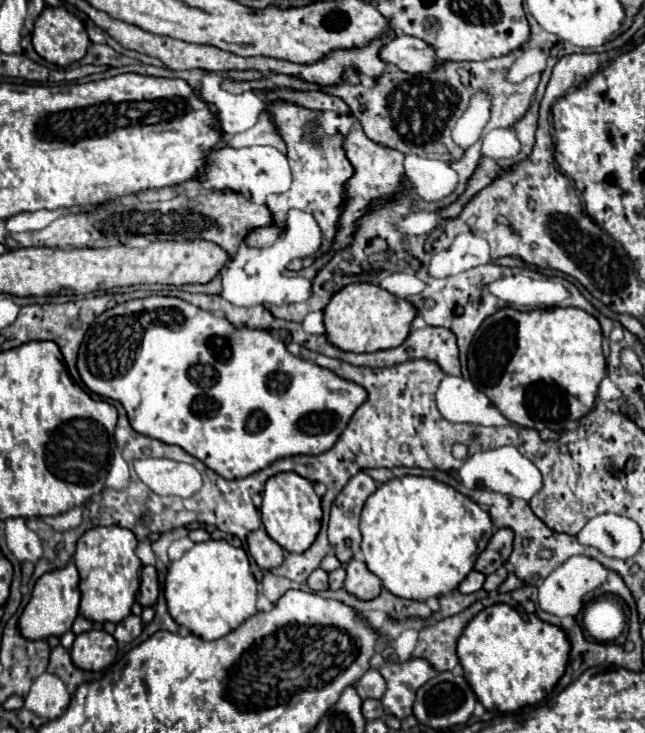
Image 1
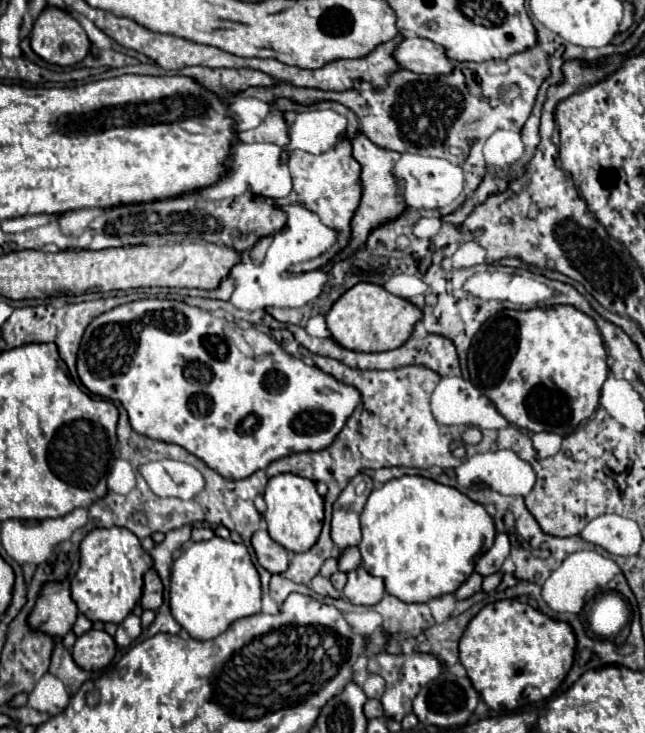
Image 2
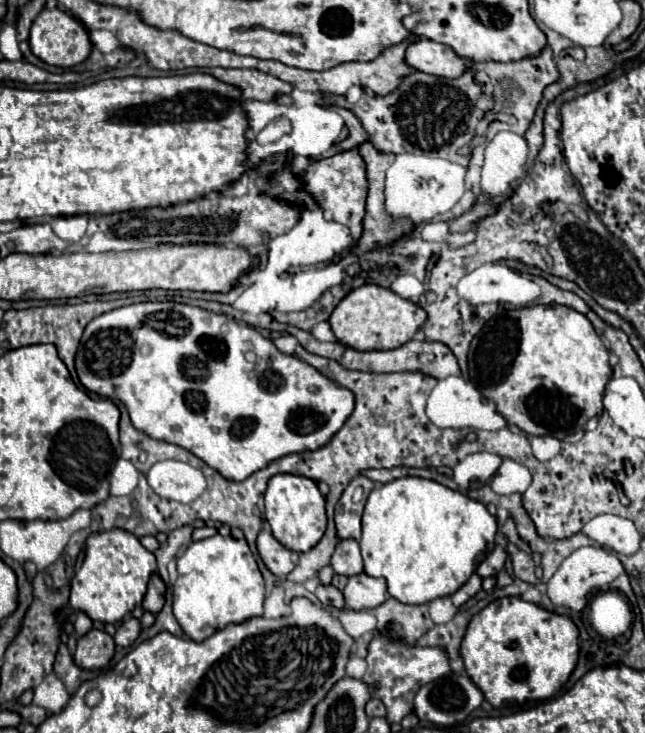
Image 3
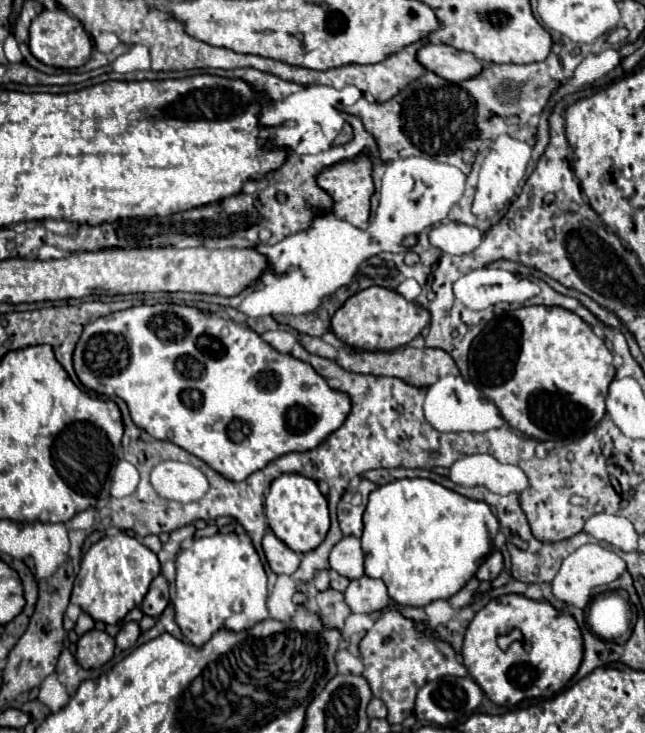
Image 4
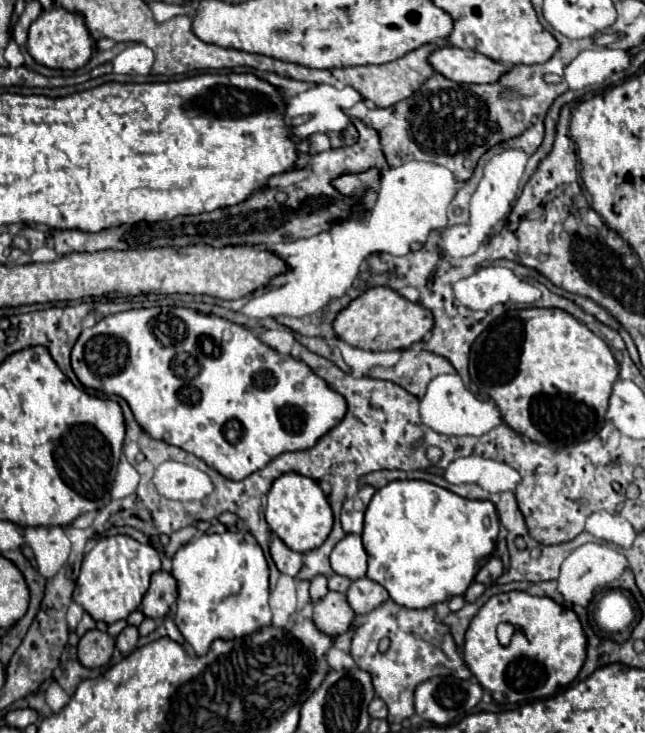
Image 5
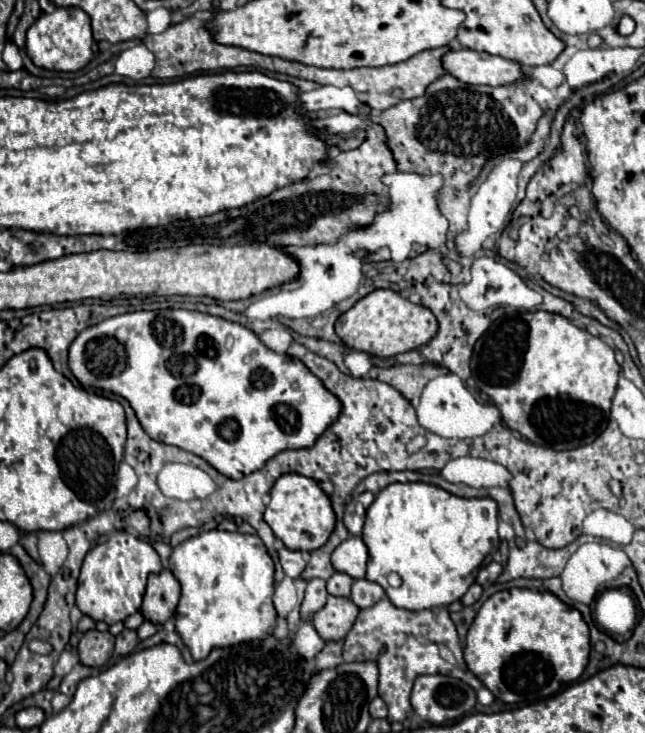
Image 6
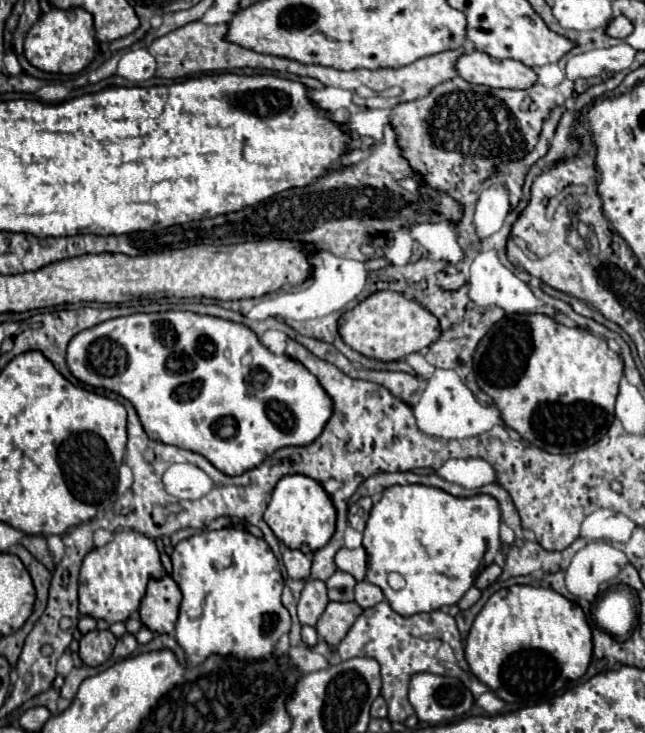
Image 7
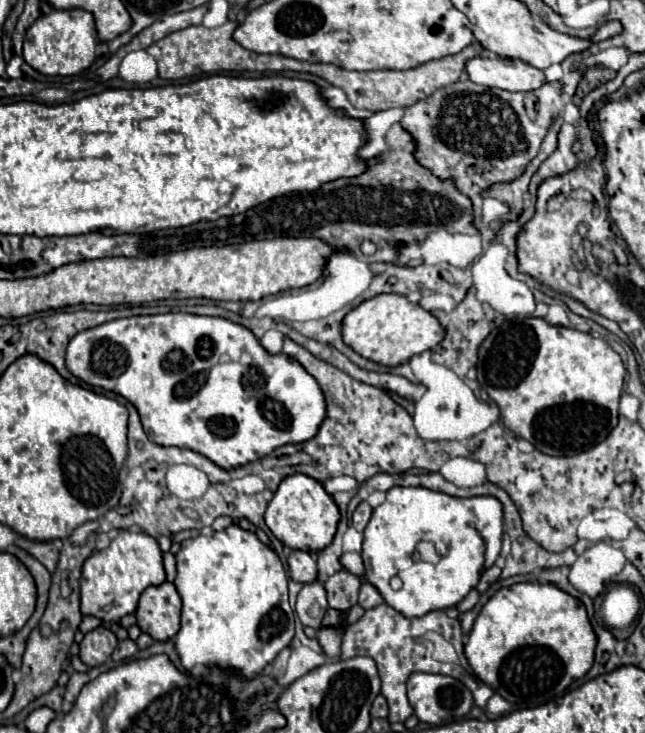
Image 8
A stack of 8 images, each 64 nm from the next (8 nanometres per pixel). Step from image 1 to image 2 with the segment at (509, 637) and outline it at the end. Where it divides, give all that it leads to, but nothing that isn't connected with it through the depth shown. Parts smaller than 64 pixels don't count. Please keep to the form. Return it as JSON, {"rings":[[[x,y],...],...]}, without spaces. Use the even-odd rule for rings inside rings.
{"rings":[[[498,600],[494,604],[484,606],[470,620],[460,640],[460,662],[466,668],[466,674],[472,680],[474,688],[480,692],[482,700],[492,710],[516,710],[526,702],[534,704],[548,700],[558,690],[558,686],[574,664],[574,648],[576,636],[568,622],[554,620],[520,600]]]}

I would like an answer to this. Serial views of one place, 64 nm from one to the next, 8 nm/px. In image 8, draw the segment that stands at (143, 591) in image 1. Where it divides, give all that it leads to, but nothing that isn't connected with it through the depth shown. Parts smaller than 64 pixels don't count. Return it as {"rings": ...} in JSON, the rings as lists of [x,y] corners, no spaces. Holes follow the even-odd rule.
{"rings":[[[170,582],[146,588],[140,596],[140,610],[136,610],[140,630],[150,634],[156,642],[168,642],[176,636],[180,630],[180,614],[182,602]]]}

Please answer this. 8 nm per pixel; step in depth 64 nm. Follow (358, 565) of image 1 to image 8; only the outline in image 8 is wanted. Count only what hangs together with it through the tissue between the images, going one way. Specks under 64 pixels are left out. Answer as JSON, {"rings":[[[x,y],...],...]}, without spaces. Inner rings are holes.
{"rings":[[[364,582],[364,584],[362,584],[362,588],[360,588],[358,604],[360,604],[364,610],[368,610],[368,608],[376,608],[376,606],[384,604],[384,600],[382,600],[380,592],[378,592],[378,590],[376,590],[372,584]]]}

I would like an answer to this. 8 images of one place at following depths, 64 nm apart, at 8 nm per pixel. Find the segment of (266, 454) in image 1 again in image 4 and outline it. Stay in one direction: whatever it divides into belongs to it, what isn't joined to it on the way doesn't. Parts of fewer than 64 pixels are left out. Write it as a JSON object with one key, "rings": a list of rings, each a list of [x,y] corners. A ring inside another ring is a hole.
{"rings":[[[154,304],[154,306],[136,306],[136,308],[128,308],[128,310],[120,310],[114,314],[108,314],[104,318],[98,318],[90,324],[84,326],[84,332],[76,344],[74,350],[74,370],[76,376],[80,378],[80,382],[90,388],[96,390],[100,394],[108,394],[108,396],[118,396],[128,404],[130,416],[134,420],[134,424],[142,430],[146,430],[152,438],[156,440],[168,440],[180,448],[184,448],[186,452],[198,456],[200,460],[204,460],[212,470],[216,470],[218,474],[222,474],[228,480],[244,480],[248,478],[252,472],[262,470],[268,462],[272,462],[274,458],[288,454],[288,452],[306,452],[316,448],[320,442],[326,440],[328,434],[332,434],[334,430],[338,430],[342,426],[342,422],[346,420],[348,412],[350,412],[350,398],[340,392],[340,390],[332,390],[328,386],[328,382],[316,374],[316,370],[302,362],[296,360],[290,354],[280,354],[278,350],[274,350],[270,344],[266,344],[254,330],[240,326],[232,320],[220,318],[216,314],[206,314],[198,308],[190,308],[190,306],[178,306],[178,304]]]}

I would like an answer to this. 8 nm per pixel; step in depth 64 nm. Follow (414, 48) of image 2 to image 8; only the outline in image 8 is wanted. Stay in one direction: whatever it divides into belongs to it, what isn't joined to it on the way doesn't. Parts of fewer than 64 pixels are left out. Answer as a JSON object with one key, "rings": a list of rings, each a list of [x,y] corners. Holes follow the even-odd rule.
{"rings":[[[478,56],[466,62],[466,72],[476,84],[510,92],[528,92],[546,84],[542,70],[514,58],[492,60],[488,56]]]}

